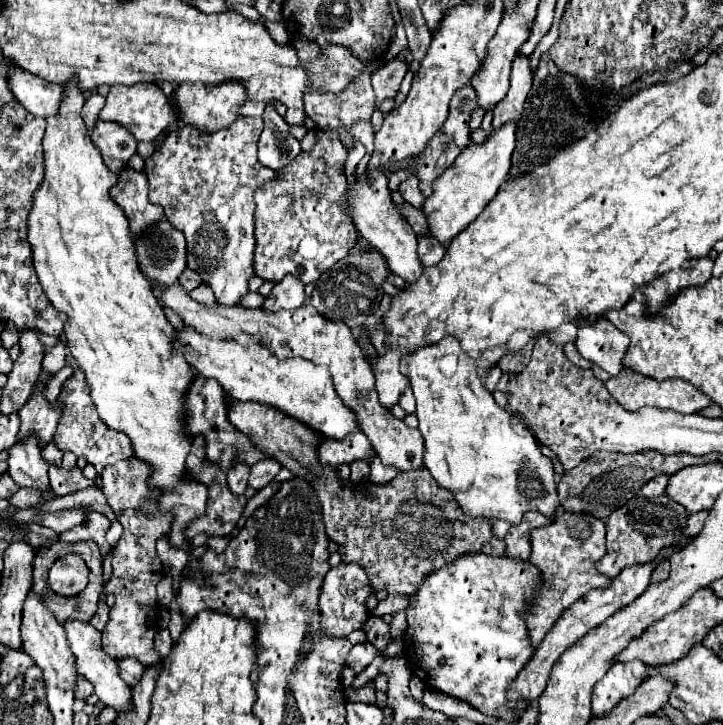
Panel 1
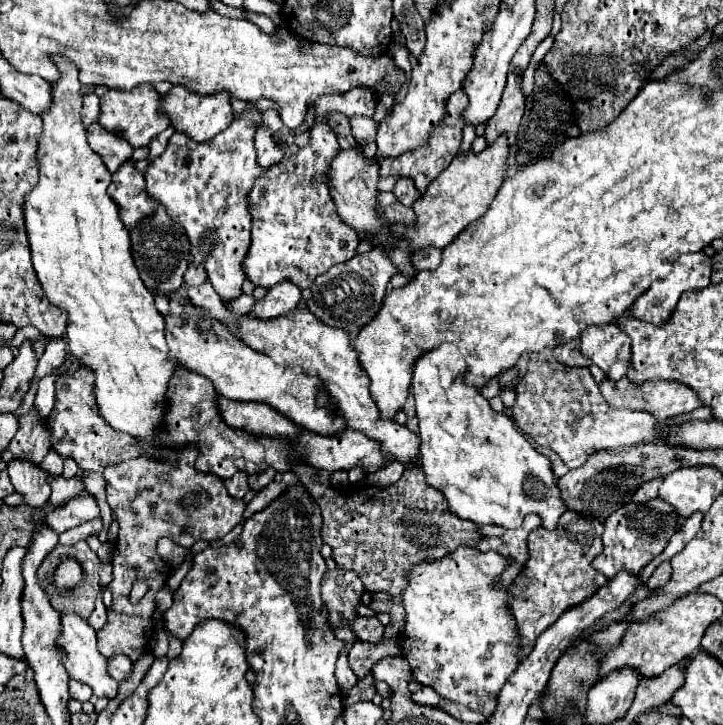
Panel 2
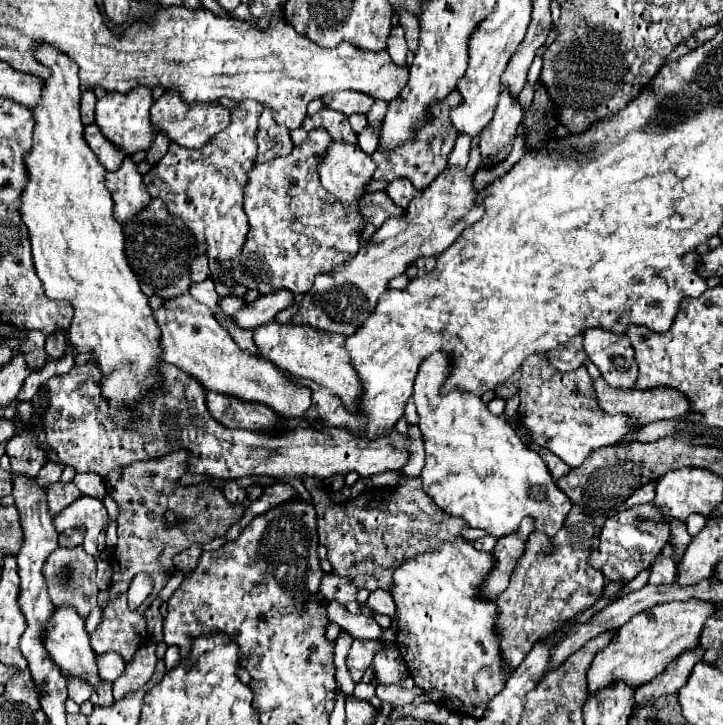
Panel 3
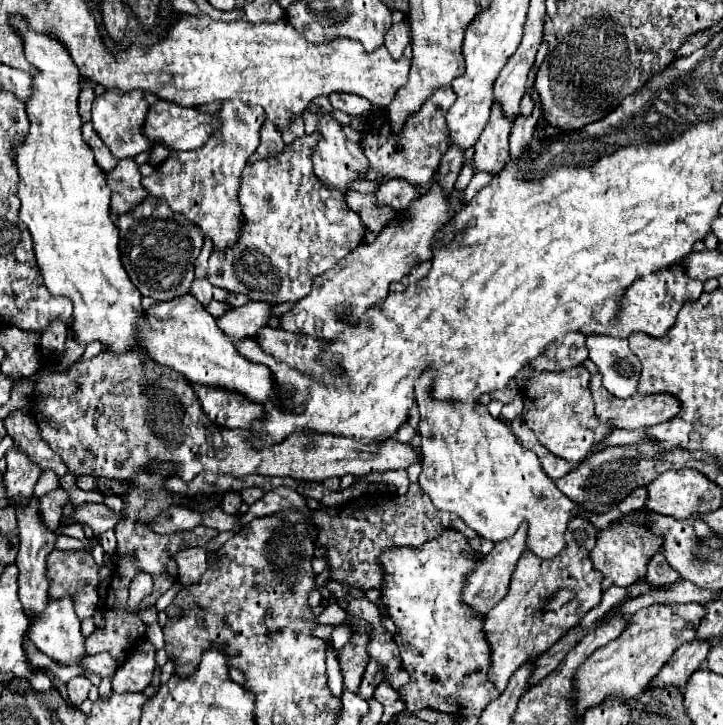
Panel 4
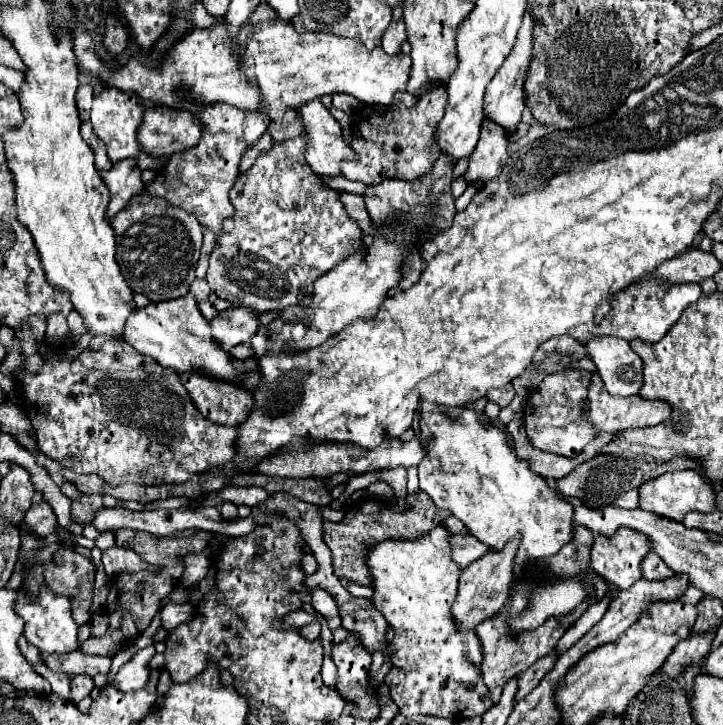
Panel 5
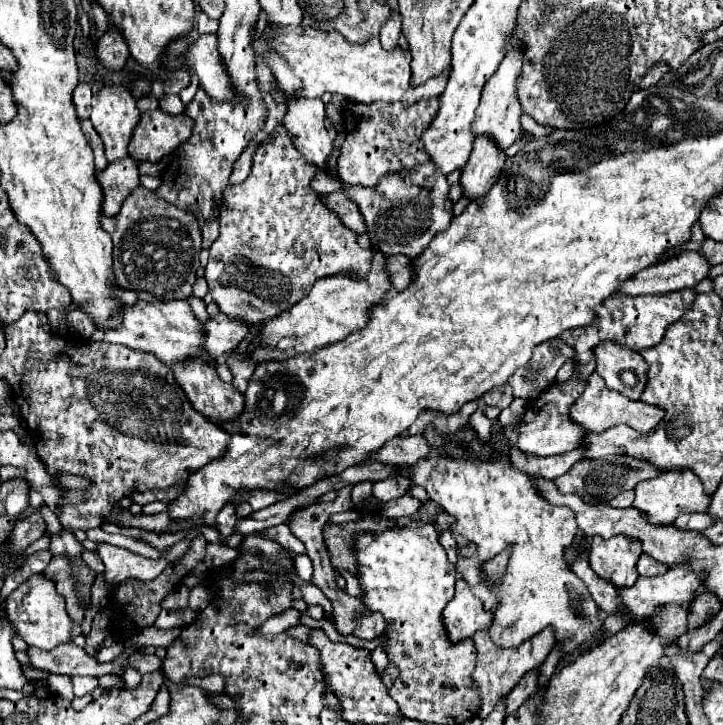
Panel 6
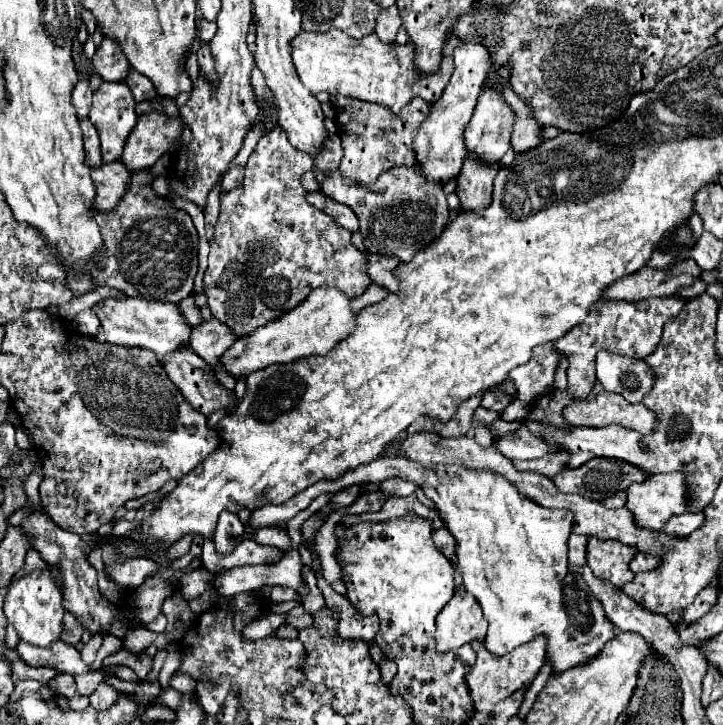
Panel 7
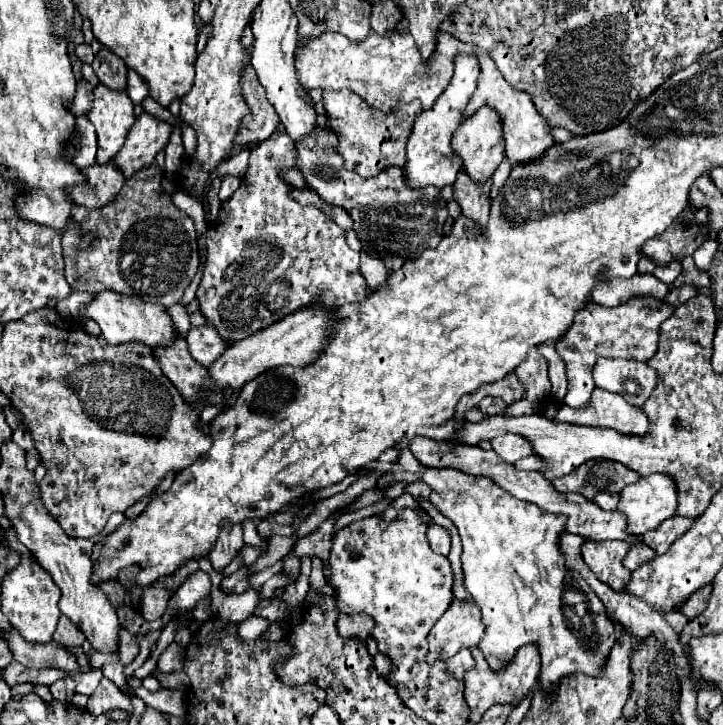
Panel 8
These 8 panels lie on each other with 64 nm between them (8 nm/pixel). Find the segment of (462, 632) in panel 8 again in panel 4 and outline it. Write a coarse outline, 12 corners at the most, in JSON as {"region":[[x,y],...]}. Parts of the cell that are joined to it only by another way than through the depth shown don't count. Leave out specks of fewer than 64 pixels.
{"region":[[528,522],[494,544],[464,598],[480,616],[506,596],[526,548]]}

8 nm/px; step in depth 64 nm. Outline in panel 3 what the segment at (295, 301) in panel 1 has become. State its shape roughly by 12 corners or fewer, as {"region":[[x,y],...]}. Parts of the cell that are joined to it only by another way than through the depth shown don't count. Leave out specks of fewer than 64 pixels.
{"region":[[292,290],[260,296],[232,316],[242,328],[268,324],[294,304]]}

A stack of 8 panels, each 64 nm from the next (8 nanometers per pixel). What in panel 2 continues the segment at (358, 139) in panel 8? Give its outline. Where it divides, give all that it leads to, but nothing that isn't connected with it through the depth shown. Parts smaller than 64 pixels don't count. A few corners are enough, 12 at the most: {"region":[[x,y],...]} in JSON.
{"region":[[468,94],[448,98],[444,120],[424,148],[380,160],[380,176],[414,178],[428,184],[462,146]]}

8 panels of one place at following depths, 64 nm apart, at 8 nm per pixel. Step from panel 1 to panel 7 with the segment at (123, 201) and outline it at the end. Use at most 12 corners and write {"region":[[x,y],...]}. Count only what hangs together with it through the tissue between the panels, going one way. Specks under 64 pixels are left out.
{"region":[[120,160],[92,168],[94,210],[112,212],[132,172]]}

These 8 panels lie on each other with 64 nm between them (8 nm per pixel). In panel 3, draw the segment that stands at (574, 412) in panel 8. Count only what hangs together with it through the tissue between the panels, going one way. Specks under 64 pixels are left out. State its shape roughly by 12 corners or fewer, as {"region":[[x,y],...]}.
{"region":[[594,380],[606,412],[640,424],[682,416],[690,400],[680,390],[612,388]]}

